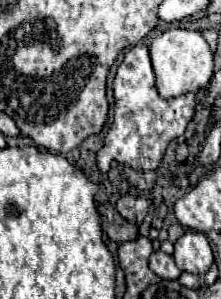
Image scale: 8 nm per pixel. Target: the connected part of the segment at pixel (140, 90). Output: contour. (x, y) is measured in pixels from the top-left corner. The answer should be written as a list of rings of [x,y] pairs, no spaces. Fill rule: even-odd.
[[[136,44],[126,52],[122,64],[116,70],[112,92],[114,122],[108,128],[104,146],[98,156],[132,166],[134,170],[156,170],[168,144],[186,132],[186,126],[194,116],[196,92],[188,92],[178,98],[162,98],[156,90],[148,48],[144,44]]]

